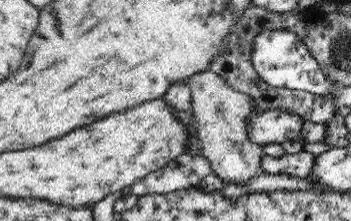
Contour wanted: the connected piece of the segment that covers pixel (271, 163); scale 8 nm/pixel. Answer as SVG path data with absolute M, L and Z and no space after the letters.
M302 151L297 154L285 154L278 158L267 156L263 152L260 166L268 175L288 175L291 178L307 179L314 168L314 156Z

